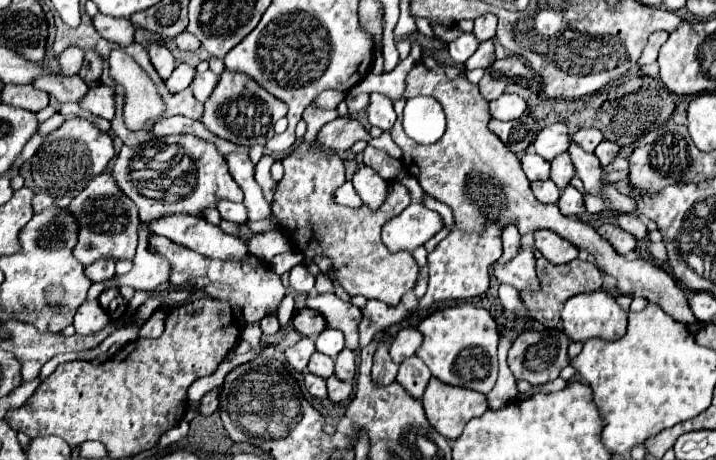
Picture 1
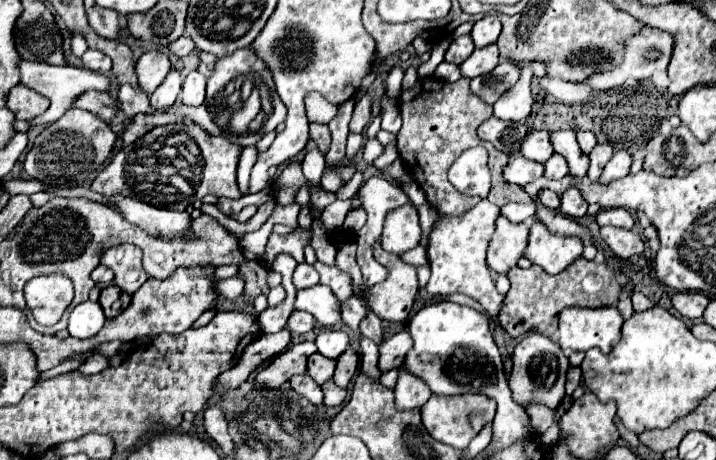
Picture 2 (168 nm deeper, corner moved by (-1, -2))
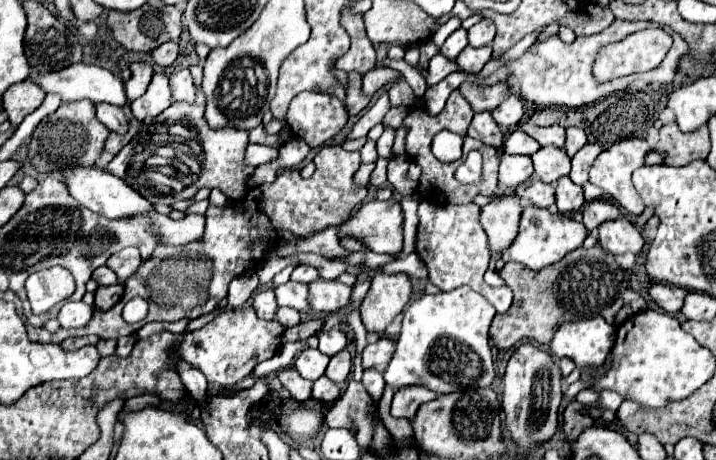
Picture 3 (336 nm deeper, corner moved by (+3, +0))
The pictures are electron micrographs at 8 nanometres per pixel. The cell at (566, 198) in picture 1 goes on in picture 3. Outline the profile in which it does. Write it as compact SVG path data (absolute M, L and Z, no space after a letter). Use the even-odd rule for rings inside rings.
M568 176L560 178L556 182L556 206L562 214L572 214L580 210L584 204L584 192L582 186L576 186Z

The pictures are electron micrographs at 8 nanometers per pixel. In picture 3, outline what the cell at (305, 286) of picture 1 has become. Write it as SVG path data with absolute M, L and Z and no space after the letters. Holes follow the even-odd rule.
M298 264L290 276L294 282L304 282L304 284L310 284L318 278L318 270L312 268L312 266L306 266L306 264Z

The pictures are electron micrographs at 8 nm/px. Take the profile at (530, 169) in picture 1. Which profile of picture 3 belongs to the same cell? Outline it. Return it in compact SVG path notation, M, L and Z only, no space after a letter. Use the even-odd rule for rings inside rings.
M500 156L500 170L498 170L498 182L504 188L516 188L520 182L528 180L532 176L532 160L530 156Z

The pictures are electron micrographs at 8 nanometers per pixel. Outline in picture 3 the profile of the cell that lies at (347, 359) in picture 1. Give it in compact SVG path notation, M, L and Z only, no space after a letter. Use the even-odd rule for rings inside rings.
M342 350L338 352L336 356L330 358L330 364L326 368L326 376L336 382L336 384L342 384L348 380L350 376L350 370L352 370L352 356L348 350Z

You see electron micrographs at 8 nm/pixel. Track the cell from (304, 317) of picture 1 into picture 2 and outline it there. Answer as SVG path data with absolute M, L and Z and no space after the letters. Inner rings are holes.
M294 310L292 316L288 318L288 328L292 332L298 332L298 334L306 334L314 328L314 316L308 314L308 312L300 312L300 310Z

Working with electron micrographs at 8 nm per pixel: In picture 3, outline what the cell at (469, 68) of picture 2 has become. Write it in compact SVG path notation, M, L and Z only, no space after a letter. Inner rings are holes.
M466 46L460 56L456 58L458 66L464 70L464 72L474 72L478 74L484 64L490 60L492 56L492 48L490 46L482 46L482 48L472 48L472 46Z

